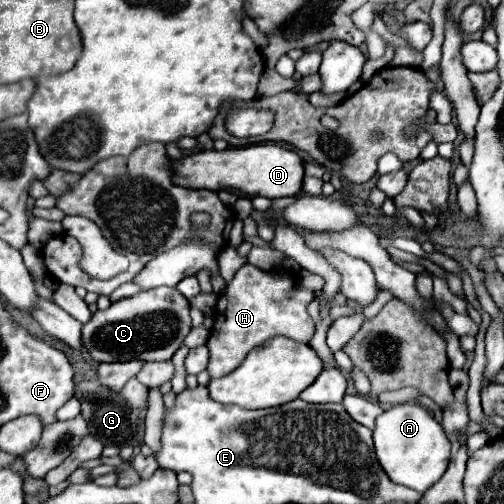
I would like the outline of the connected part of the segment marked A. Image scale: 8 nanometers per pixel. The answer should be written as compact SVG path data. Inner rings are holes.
M418 402L394 404L376 418L374 450L380 466L392 482L408 486L420 494L442 478L450 460L450 444L442 426Z

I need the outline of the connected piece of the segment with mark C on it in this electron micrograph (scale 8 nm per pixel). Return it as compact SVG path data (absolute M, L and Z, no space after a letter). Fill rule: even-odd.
M154 288L146 292L138 292L130 298L114 302L108 310L96 310L92 320L82 326L82 344L90 352L90 356L98 362L128 362L128 360L170 360L174 352L182 346L184 338L190 332L190 304L176 288Z

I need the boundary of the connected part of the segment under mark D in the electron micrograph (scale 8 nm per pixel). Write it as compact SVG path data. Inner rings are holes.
M266 142L266 144L256 144L256 146L244 146L244 148L226 148L222 152L204 150L204 152L186 156L182 160L176 160L174 162L174 182L184 188L208 189L214 190L214 192L228 190L238 196L263 196L270 199L294 197L302 190L304 166L302 166L302 156L298 152Z

